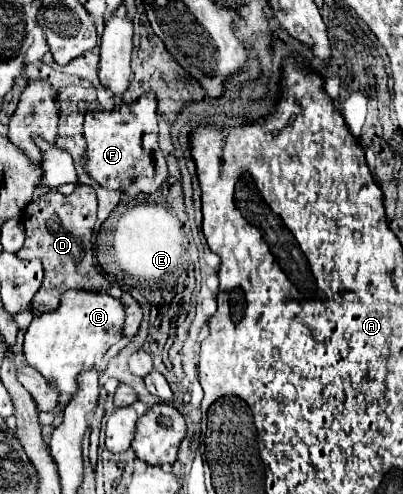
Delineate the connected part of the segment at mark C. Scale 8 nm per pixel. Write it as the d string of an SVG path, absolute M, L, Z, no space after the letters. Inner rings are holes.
M66 290L56 310L38 314L32 320L24 338L24 358L44 378L54 380L60 394L74 394L78 388L78 374L90 370L96 358L106 354L112 336L122 334L124 316L122 302L106 292Z

